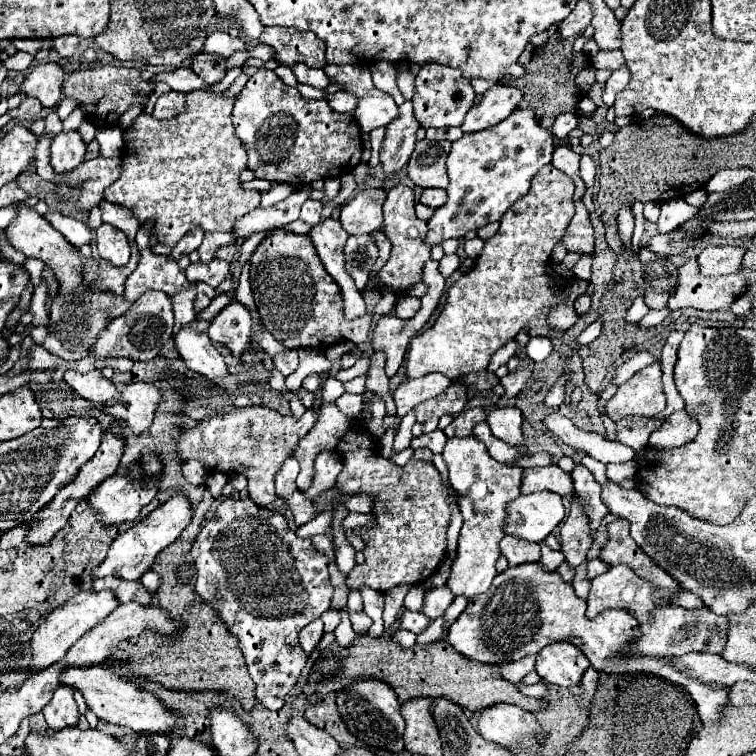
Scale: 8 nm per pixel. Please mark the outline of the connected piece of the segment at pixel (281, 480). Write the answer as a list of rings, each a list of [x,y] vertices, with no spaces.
[[[290,457],[288,461],[284,461],[280,473],[276,475],[276,495],[282,499],[290,499],[294,491],[298,491],[296,487],[296,477],[298,477],[300,465],[294,457]]]

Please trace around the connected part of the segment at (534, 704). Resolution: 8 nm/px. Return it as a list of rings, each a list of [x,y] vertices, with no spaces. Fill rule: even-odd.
[[[324,633],[320,643],[320,683],[316,683],[316,693],[340,691],[352,681],[376,677],[392,685],[400,703],[412,697],[446,697],[448,701],[454,701],[462,709],[468,709],[476,715],[498,703],[512,703],[530,713],[538,713],[548,707],[548,701],[544,699],[522,695],[514,683],[500,675],[498,665],[480,665],[478,661],[468,661],[466,657],[460,657],[460,653],[456,653],[446,639],[428,645],[416,643],[414,647],[406,649],[394,637],[370,637],[368,633],[358,633],[350,647],[340,647],[336,639],[332,639],[332,633]],[[332,665],[338,665],[338,673],[328,677],[328,667],[332,669]]]

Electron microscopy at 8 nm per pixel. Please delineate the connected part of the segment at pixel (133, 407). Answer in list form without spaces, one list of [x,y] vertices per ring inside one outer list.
[[[132,383],[128,385],[118,401],[112,407],[106,407],[106,413],[126,419],[134,433],[144,433],[152,425],[154,409],[160,403],[160,391],[150,383]]]

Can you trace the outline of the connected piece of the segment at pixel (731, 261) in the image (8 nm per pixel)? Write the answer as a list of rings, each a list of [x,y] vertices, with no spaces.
[[[708,245],[700,251],[698,263],[704,275],[736,273],[742,263],[742,245]]]

